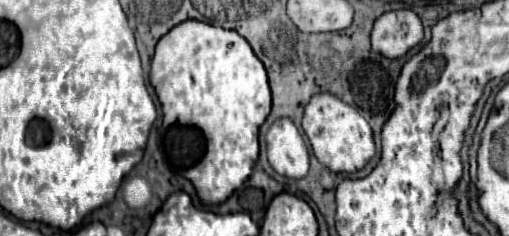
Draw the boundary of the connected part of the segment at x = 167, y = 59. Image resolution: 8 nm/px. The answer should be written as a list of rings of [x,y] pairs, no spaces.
[[[185,20],[157,42],[149,78],[163,104],[161,132],[171,170],[193,182],[201,202],[225,202],[251,176],[259,158],[259,126],[271,112],[263,62],[235,30]]]

